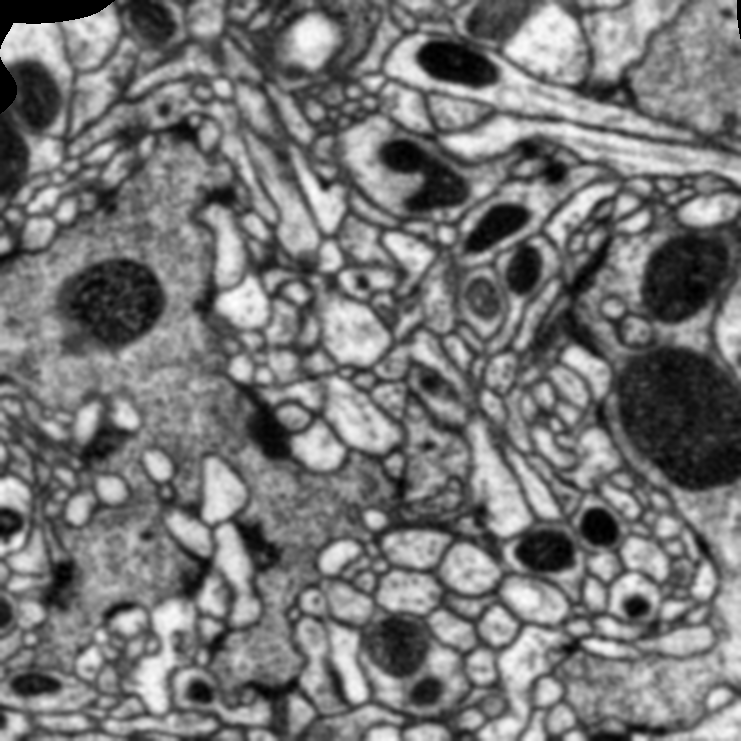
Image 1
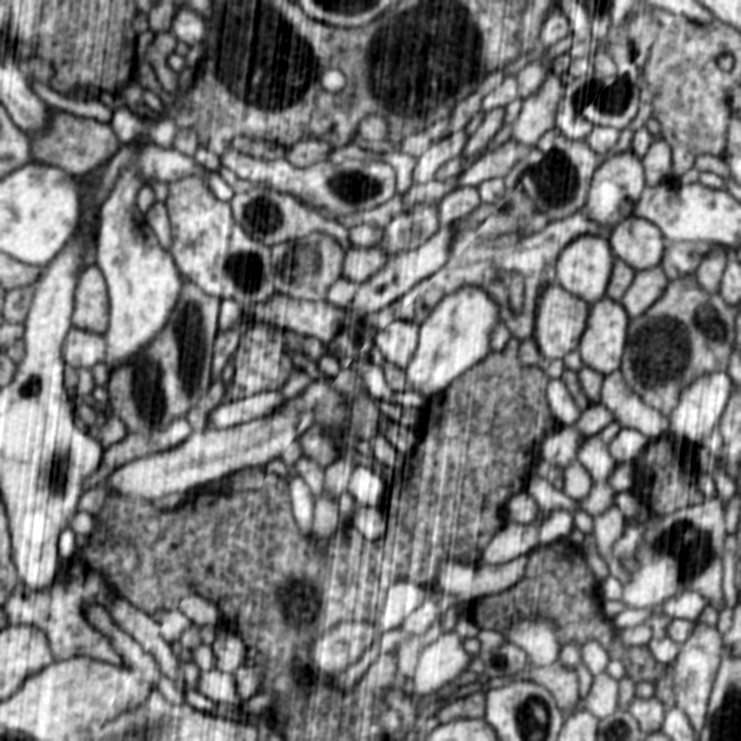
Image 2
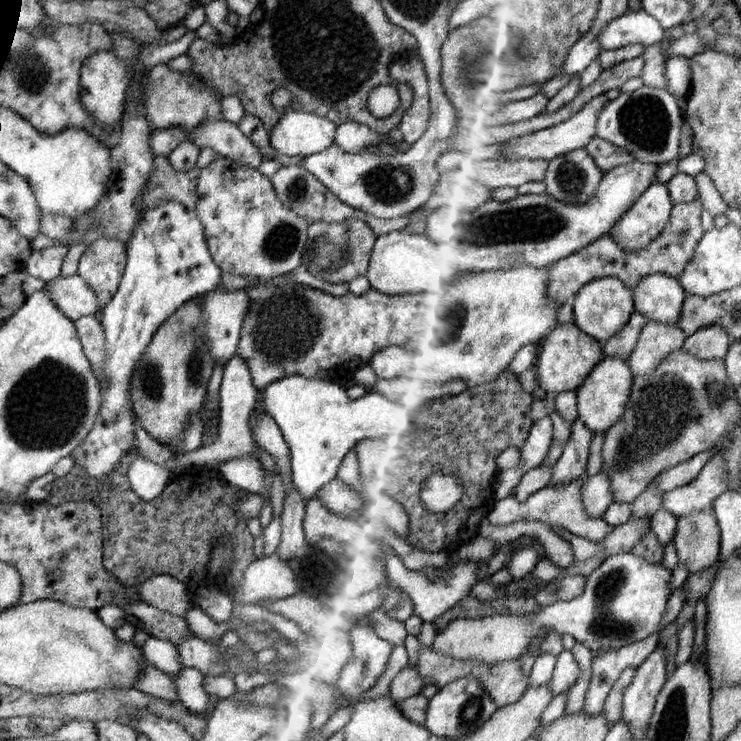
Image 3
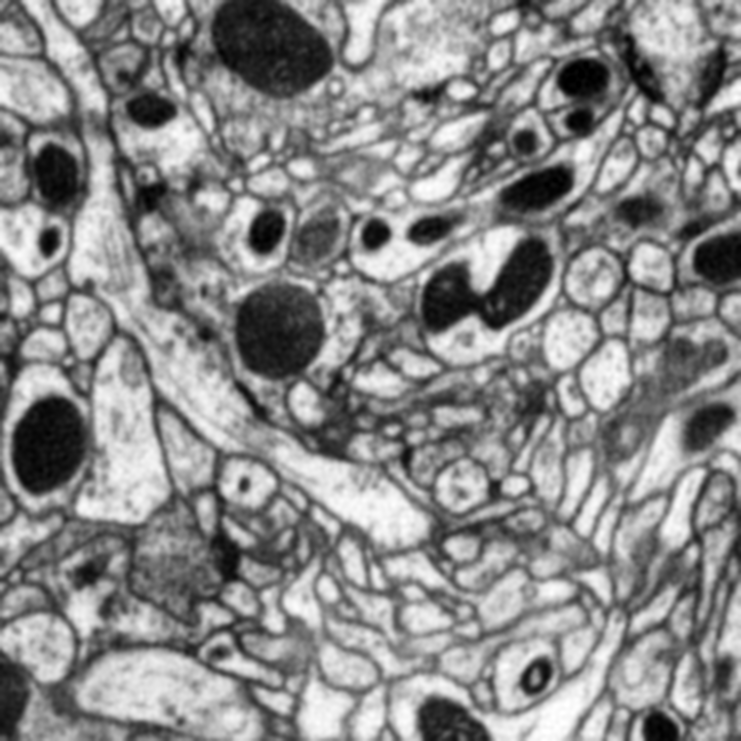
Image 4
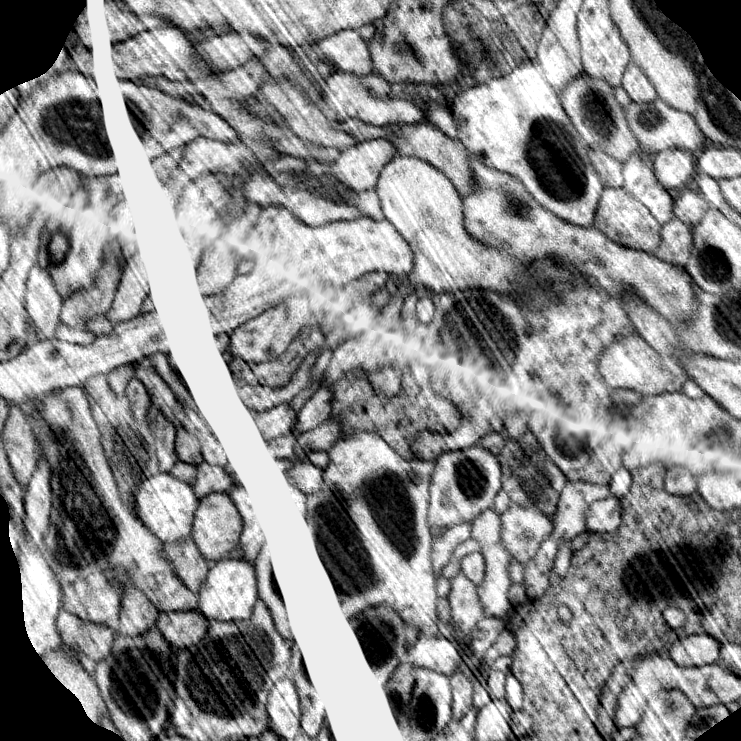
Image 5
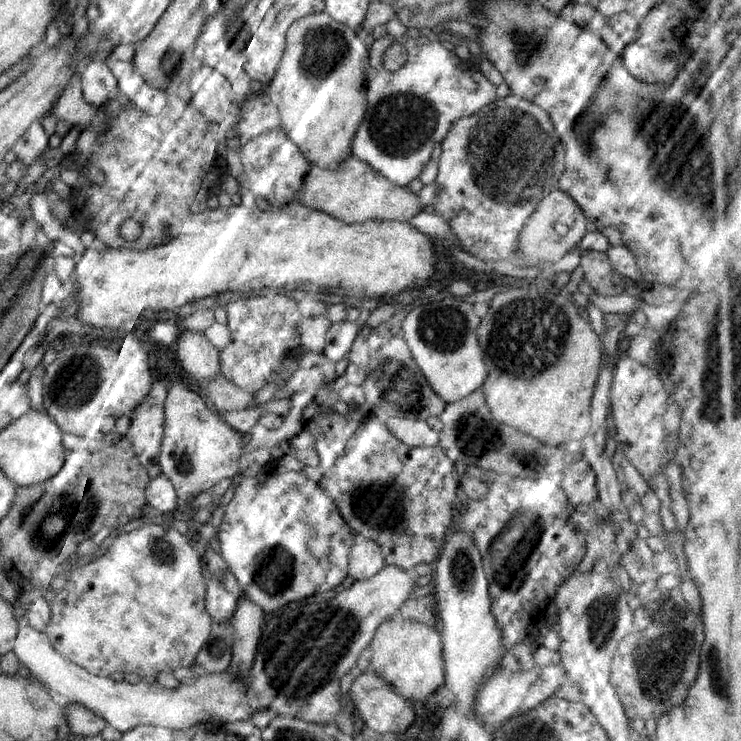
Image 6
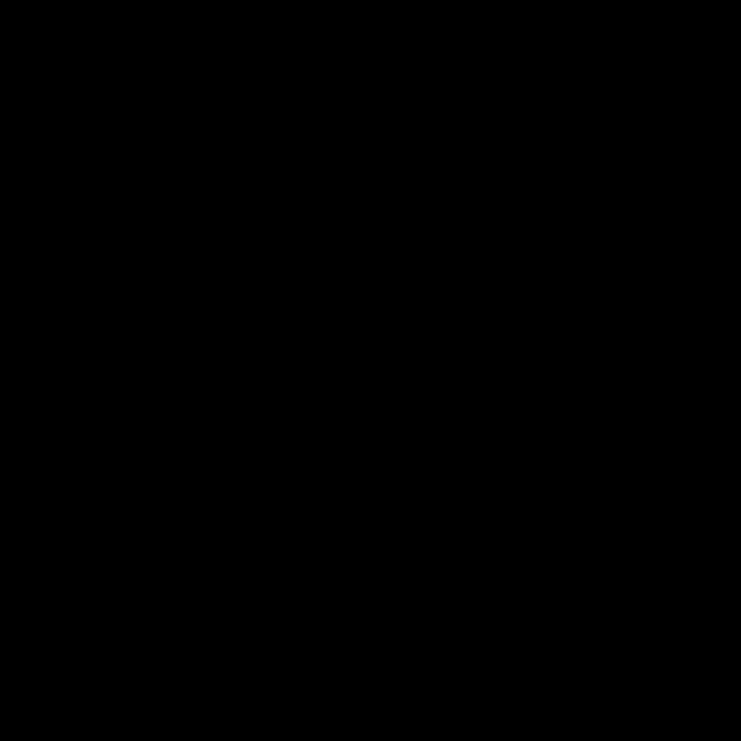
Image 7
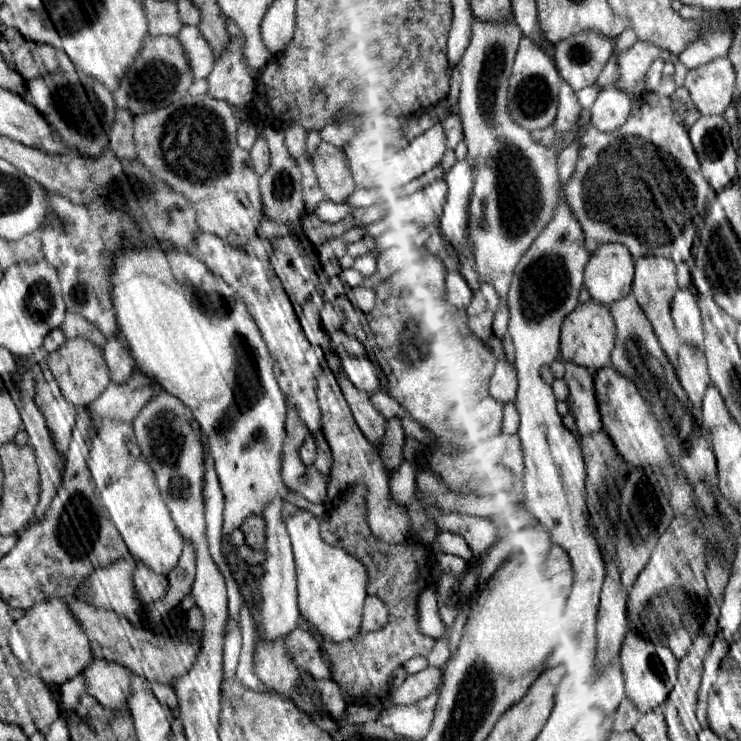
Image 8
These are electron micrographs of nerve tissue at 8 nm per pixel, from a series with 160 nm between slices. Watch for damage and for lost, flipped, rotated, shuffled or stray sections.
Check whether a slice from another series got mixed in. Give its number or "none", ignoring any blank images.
6

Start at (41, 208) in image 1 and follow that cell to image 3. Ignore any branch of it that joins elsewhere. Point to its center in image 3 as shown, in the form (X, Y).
(189, 684)

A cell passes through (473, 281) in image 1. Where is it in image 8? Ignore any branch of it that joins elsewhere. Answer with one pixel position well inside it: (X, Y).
(330, 164)

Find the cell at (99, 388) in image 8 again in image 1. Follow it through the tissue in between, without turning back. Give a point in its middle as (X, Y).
(447, 114)

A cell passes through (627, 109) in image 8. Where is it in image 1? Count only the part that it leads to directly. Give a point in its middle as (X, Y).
(529, 600)

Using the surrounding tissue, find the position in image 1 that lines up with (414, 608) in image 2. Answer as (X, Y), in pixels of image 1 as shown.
(124, 409)

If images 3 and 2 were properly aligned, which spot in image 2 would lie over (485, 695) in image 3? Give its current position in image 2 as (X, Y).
(547, 670)

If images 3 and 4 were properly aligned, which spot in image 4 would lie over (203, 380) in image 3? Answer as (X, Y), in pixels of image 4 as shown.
(209, 399)

